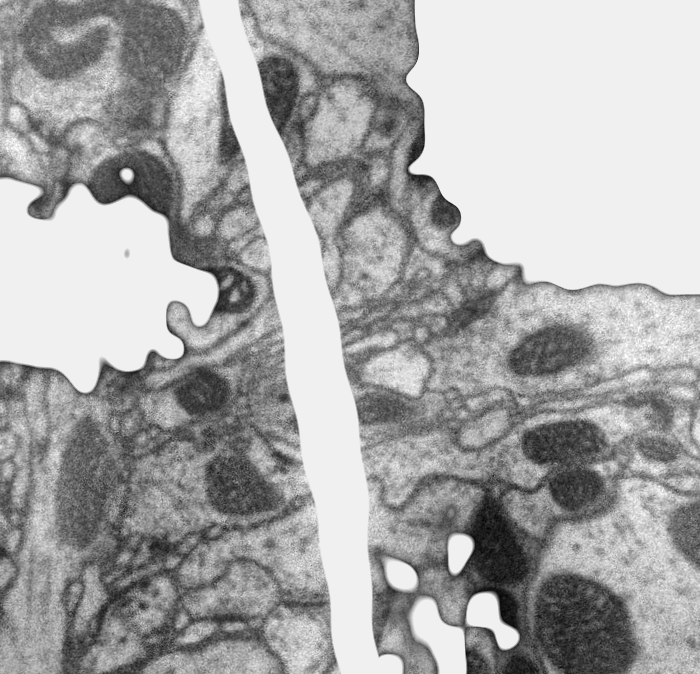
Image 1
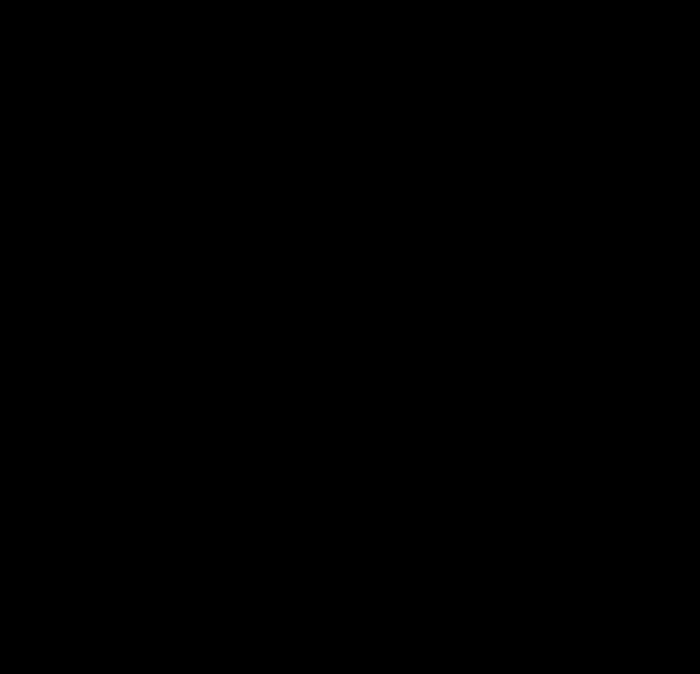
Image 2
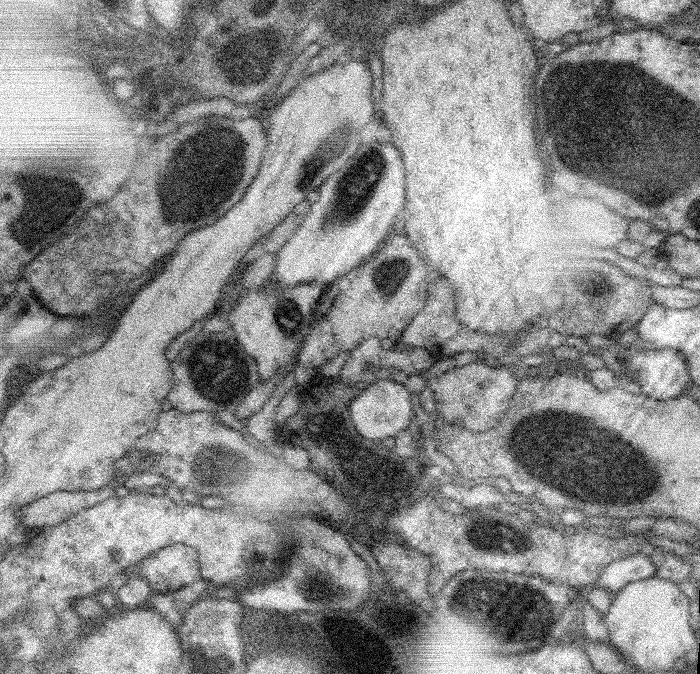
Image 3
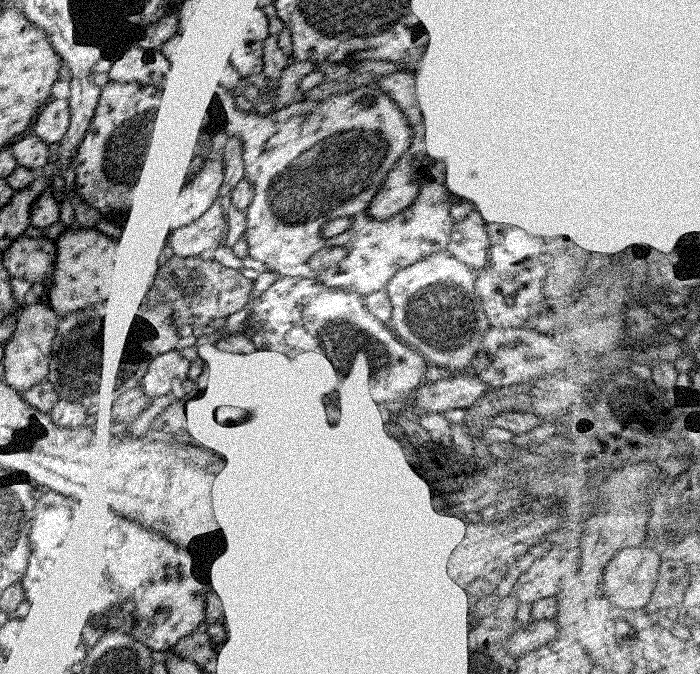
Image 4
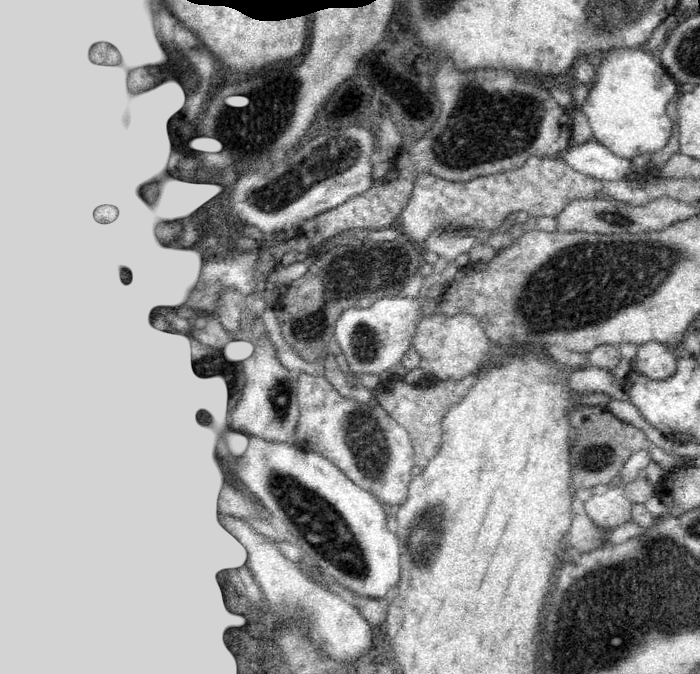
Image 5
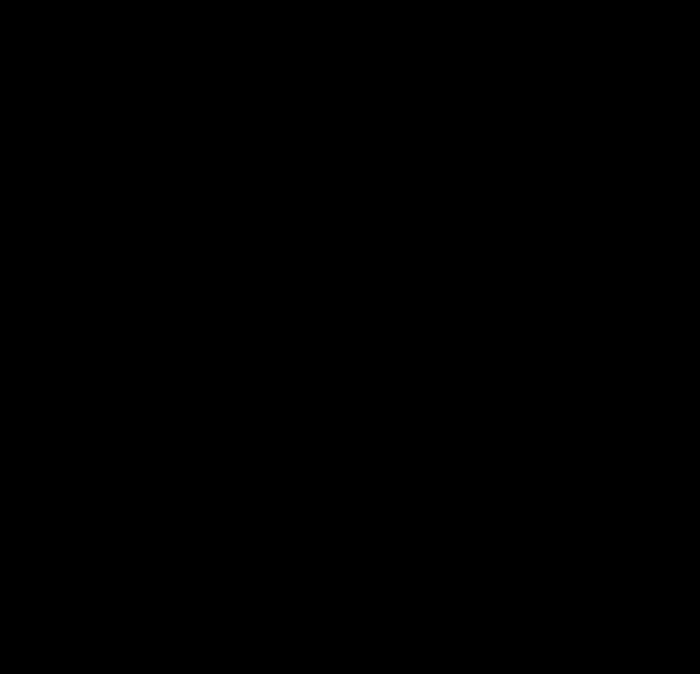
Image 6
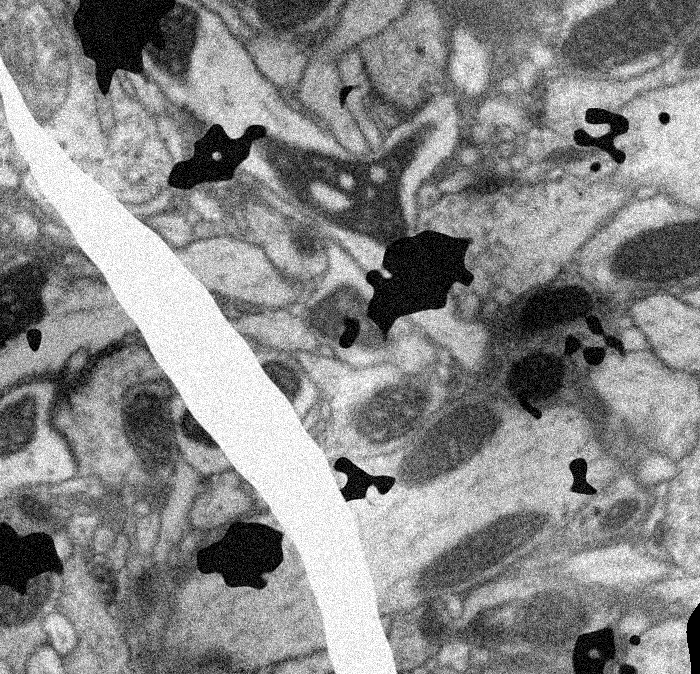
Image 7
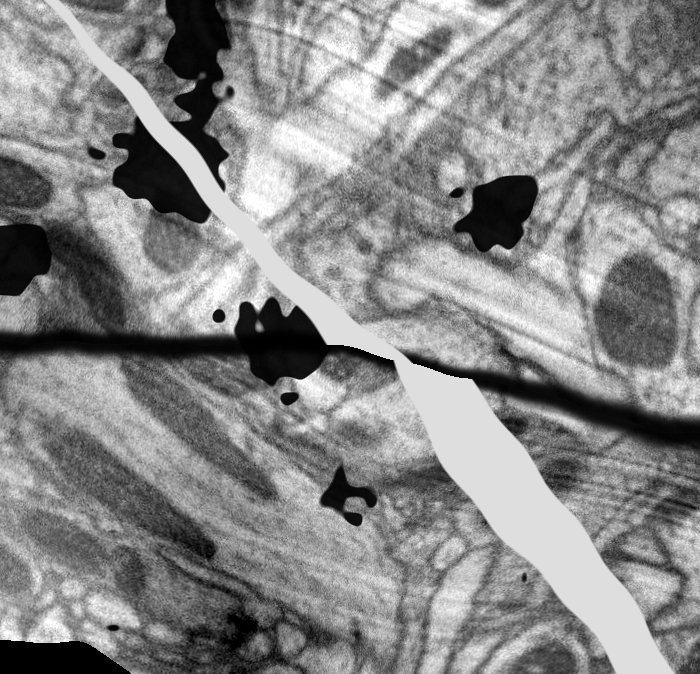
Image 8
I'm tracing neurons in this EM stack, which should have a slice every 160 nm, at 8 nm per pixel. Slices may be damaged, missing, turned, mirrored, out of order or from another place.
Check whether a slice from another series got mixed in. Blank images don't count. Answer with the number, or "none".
4

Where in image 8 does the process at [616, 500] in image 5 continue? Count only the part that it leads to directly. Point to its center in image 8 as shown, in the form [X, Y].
[105, 609]

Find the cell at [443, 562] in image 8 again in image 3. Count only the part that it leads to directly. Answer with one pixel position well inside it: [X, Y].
[617, 574]

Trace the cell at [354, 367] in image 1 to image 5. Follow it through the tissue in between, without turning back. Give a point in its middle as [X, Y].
[375, 340]

